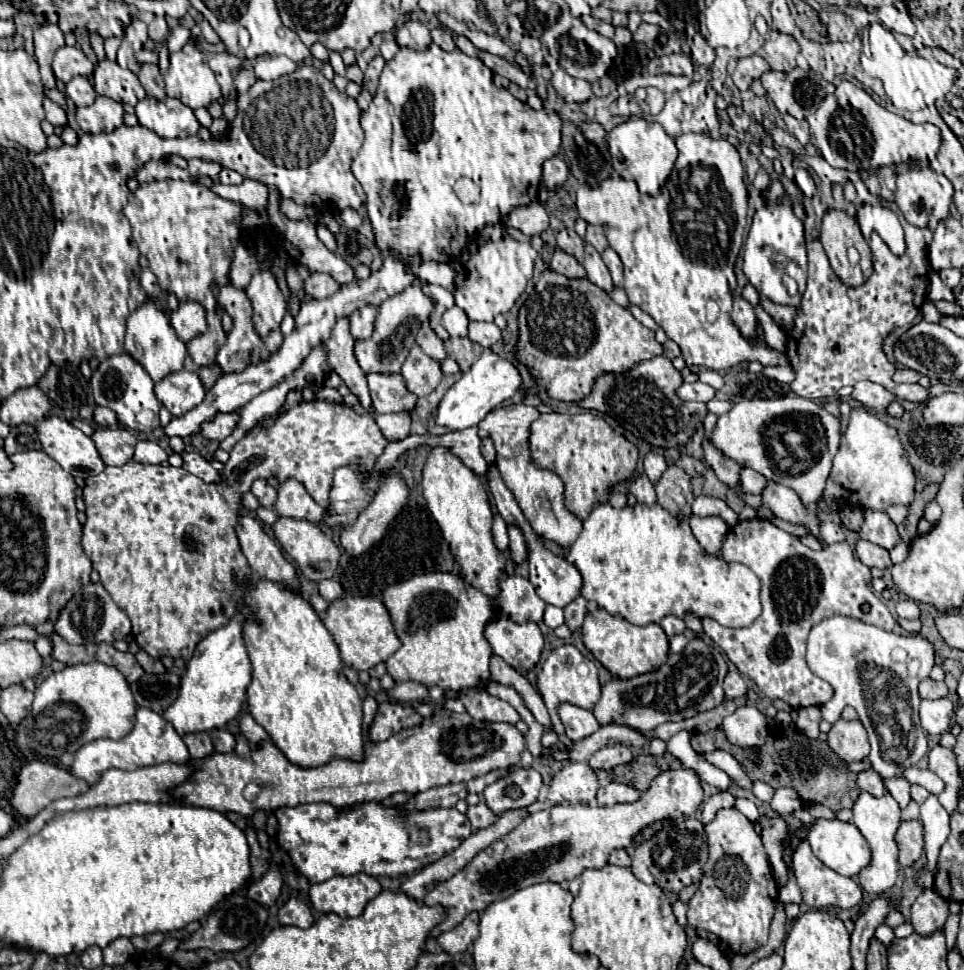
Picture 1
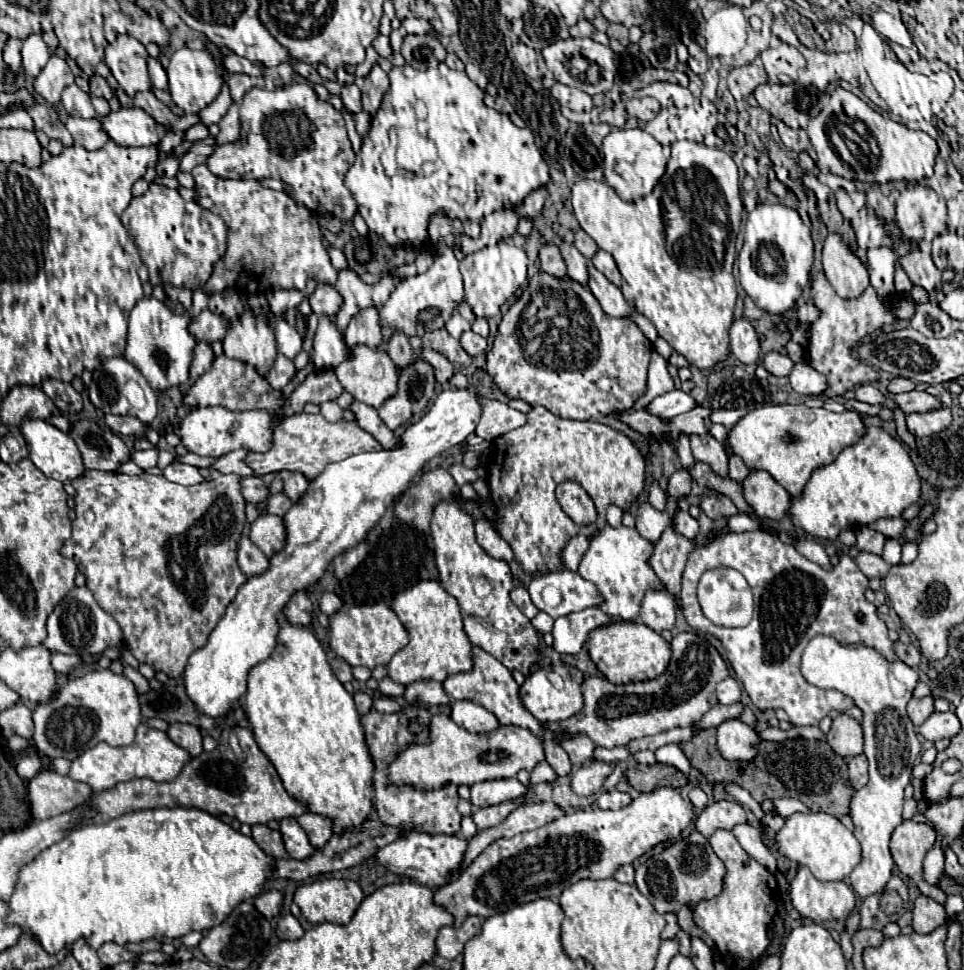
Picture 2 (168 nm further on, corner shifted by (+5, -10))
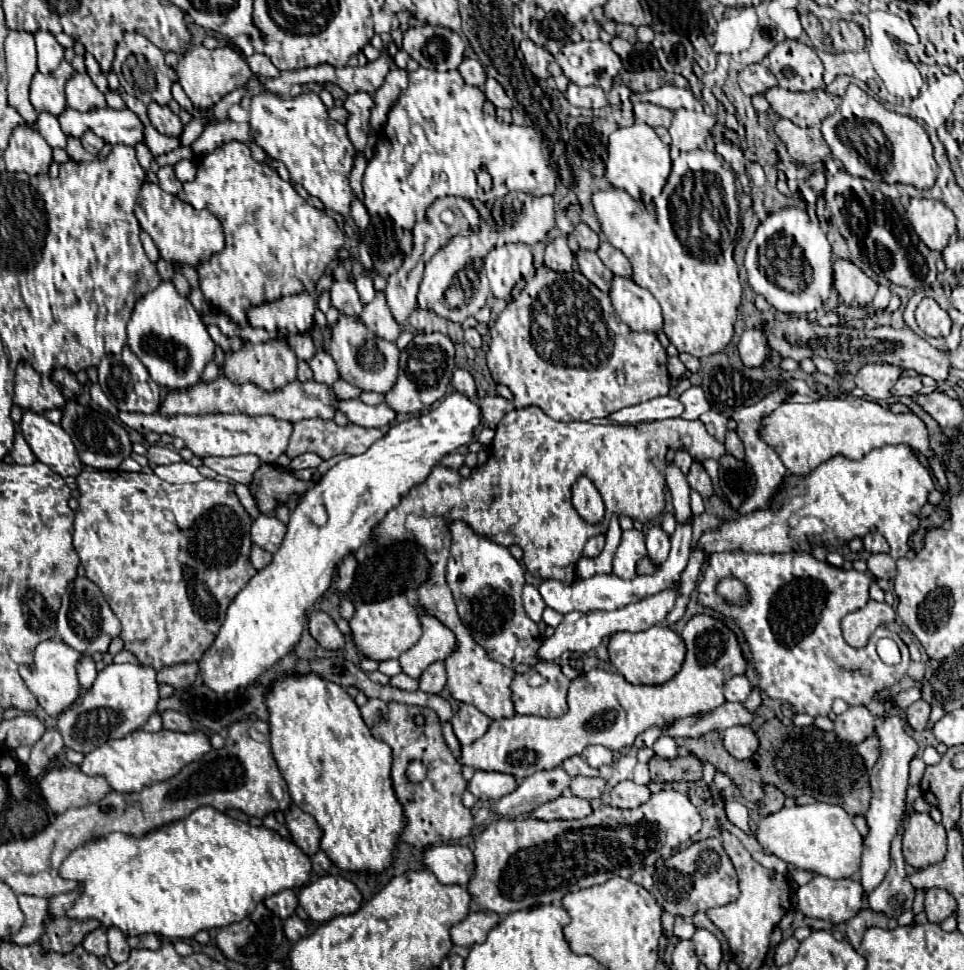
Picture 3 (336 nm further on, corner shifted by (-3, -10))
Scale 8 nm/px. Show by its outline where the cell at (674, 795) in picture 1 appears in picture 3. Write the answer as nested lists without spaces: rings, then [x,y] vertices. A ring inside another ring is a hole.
[[[663,789],[653,793],[651,799],[635,809],[619,809],[603,805],[589,817],[577,821],[541,821],[531,815],[515,819],[497,819],[483,833],[475,837],[475,863],[479,857],[479,869],[469,881],[467,891],[471,893],[471,911],[495,911],[507,915],[535,905],[557,905],[563,895],[575,893],[585,887],[601,885],[615,875],[629,879],[641,867],[655,865],[661,857],[671,857],[675,849],[691,839],[701,829],[701,815],[689,801],[689,797],[675,789]]]

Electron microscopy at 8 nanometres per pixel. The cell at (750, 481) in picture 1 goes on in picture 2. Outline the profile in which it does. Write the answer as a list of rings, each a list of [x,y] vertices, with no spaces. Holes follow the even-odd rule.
[[[729,455],[729,477],[743,487],[743,481],[747,479],[747,475],[749,475],[749,469],[745,467],[745,463],[737,455]]]

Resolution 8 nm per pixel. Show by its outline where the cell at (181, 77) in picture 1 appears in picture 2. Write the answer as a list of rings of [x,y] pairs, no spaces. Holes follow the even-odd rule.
[[[183,47],[171,55],[171,61],[167,67],[167,77],[169,77],[169,93],[175,101],[175,105],[179,109],[183,109],[183,113],[199,113],[207,105],[211,105],[215,101],[215,97],[219,95],[219,89],[223,83],[223,79],[215,73],[215,63],[211,59],[211,53],[191,51],[187,47]]]

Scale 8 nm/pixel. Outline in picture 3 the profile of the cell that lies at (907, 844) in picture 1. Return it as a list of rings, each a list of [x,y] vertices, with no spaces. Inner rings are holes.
[[[913,813],[905,823],[903,855],[905,861],[923,869],[931,863],[939,863],[947,853],[947,833],[941,823],[935,823],[929,813]]]

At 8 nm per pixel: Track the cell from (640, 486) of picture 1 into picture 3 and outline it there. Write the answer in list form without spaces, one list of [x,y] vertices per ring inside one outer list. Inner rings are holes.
[[[653,525],[647,531],[647,557],[651,559],[655,569],[659,569],[659,565],[665,563],[669,549],[671,549],[669,537],[663,533],[663,529],[659,525]]]

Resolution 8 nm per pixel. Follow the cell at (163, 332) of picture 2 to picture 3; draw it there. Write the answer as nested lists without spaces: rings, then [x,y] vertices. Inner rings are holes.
[[[161,281],[155,291],[143,295],[143,299],[135,303],[135,311],[127,325],[127,345],[139,355],[151,379],[167,389],[185,389],[199,383],[205,365],[213,361],[215,353],[215,343],[201,315],[187,297],[179,295],[171,281]]]

